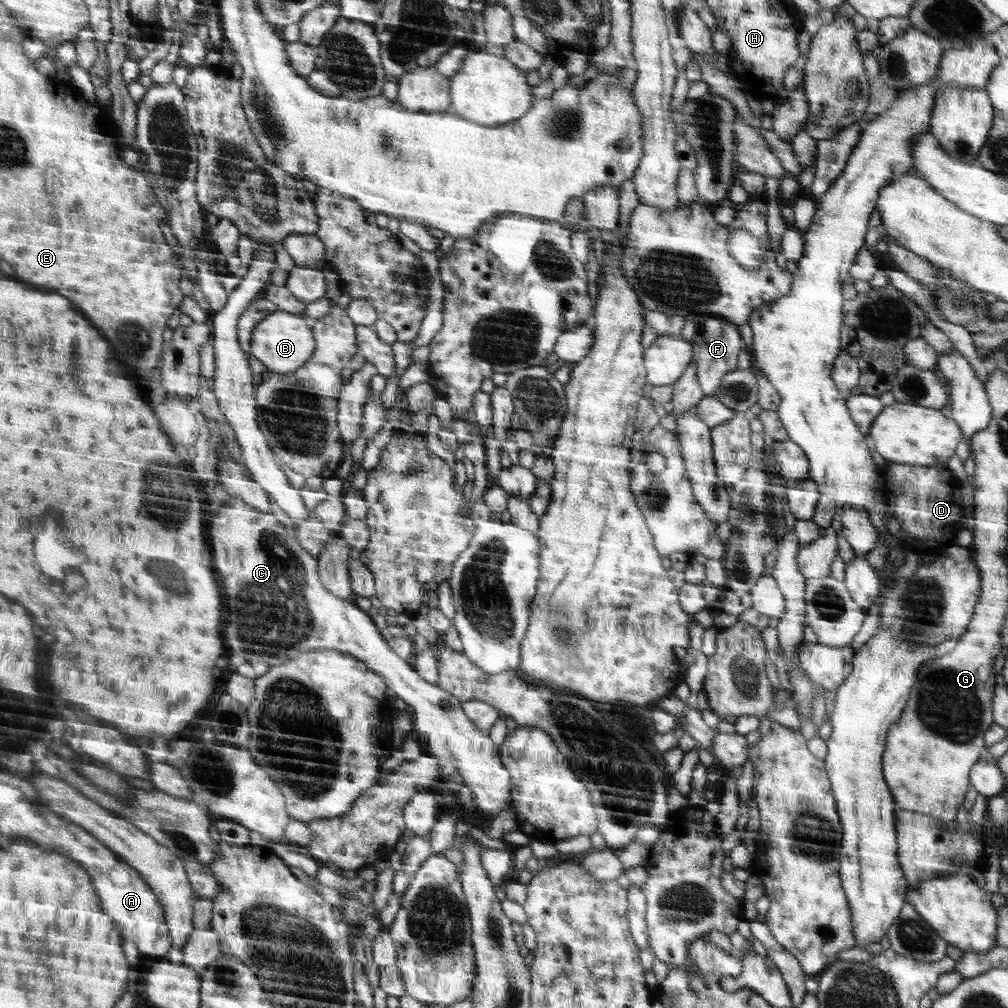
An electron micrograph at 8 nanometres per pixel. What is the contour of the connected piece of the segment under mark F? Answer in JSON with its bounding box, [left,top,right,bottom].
[692,315,742,396]

